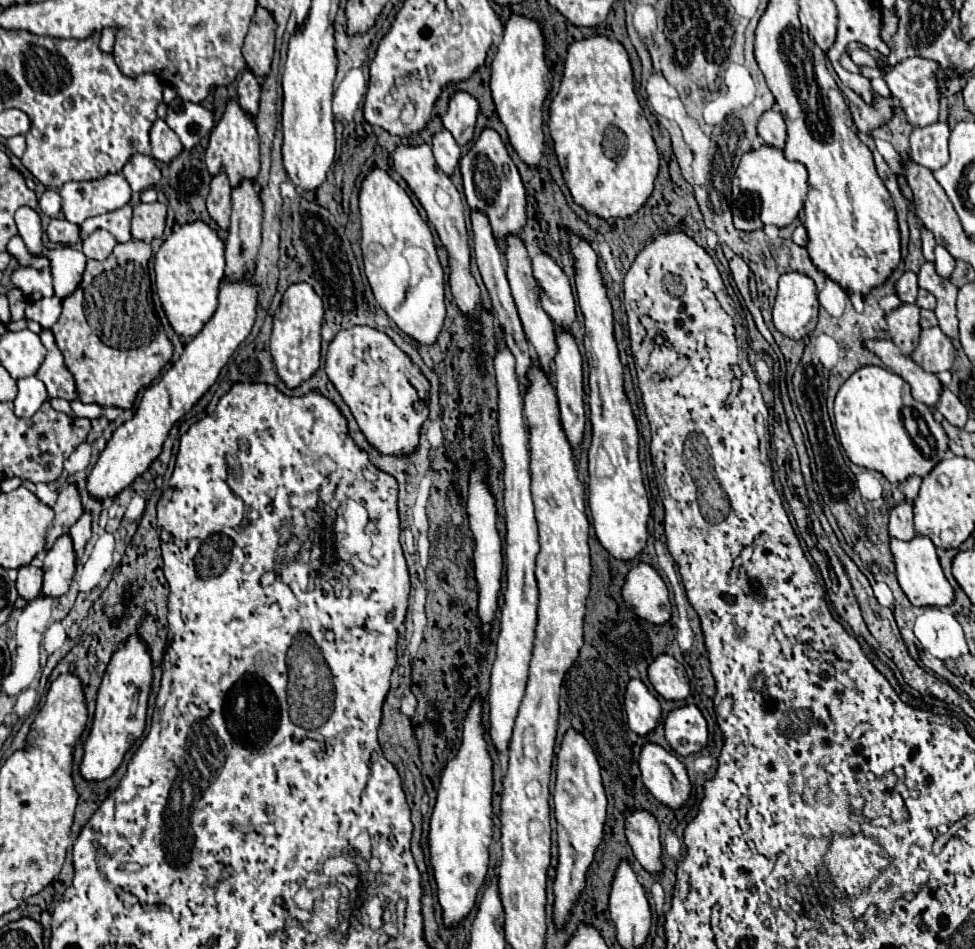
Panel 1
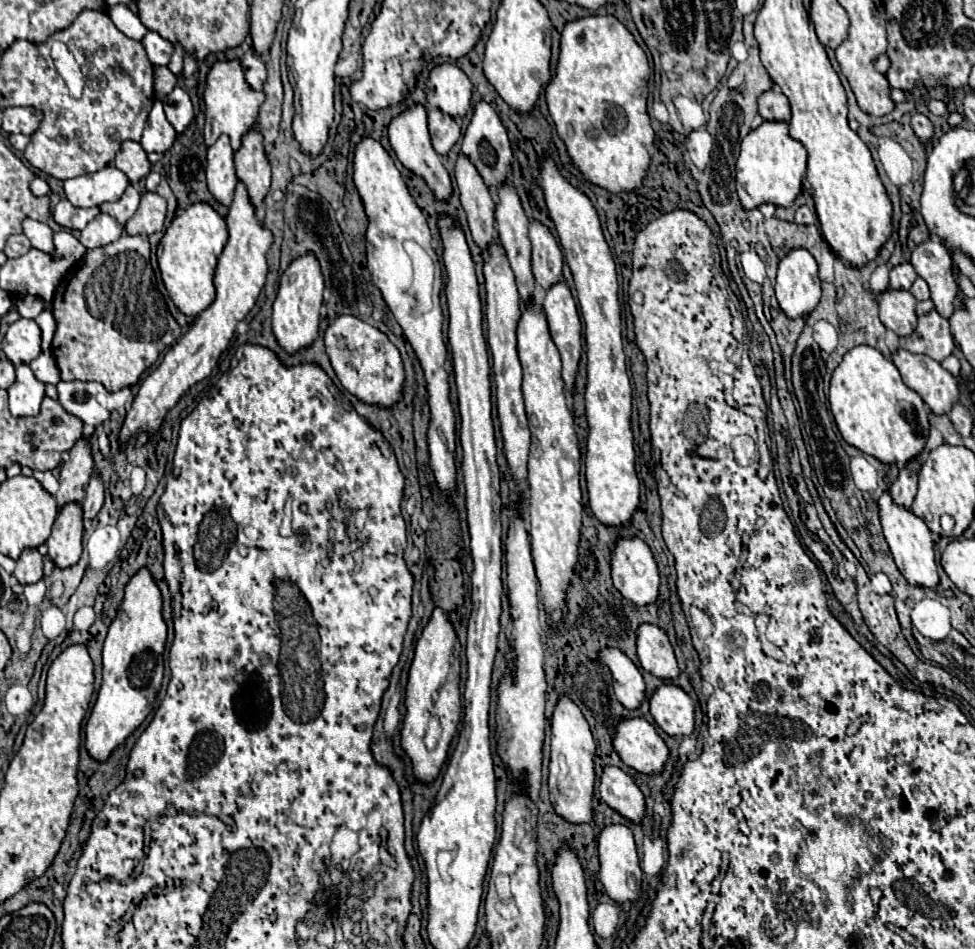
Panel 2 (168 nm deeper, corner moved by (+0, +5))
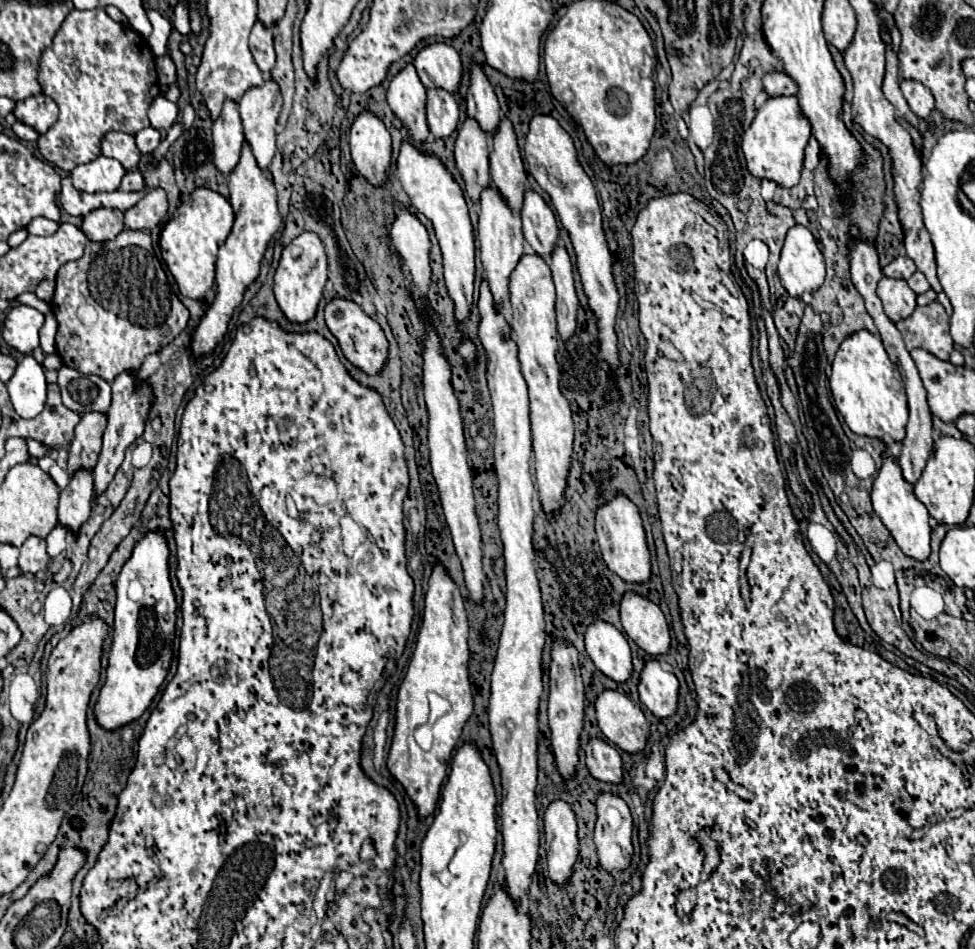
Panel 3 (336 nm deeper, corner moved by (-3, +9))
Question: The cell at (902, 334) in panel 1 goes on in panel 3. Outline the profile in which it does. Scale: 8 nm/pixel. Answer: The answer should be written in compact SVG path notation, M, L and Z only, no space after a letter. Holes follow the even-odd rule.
M883 275L877 285L877 295L883 303L887 317L893 323L901 321L903 317L909 317L913 313L913 309L917 307L917 303L915 303L917 295L911 291L911 287L903 279L891 279L891 277Z

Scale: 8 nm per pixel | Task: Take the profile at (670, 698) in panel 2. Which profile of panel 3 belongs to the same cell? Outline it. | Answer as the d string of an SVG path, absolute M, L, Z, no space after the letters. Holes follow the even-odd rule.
M657 659L645 661L639 675L639 699L655 717L669 717L677 709L679 683L677 677L665 671Z

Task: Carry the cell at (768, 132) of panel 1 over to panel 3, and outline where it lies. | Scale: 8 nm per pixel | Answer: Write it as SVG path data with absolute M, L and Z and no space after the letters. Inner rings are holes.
M771 71L763 75L763 87L767 91L769 97L777 97L777 95L797 95L799 87L797 83L781 71Z

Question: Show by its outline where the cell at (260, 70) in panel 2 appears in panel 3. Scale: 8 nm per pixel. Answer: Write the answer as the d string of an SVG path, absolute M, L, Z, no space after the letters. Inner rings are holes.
M257 21L249 35L249 49L255 57L255 63L259 65L263 75L269 75L269 71L275 65L275 51L273 51L273 27L265 27L261 21Z

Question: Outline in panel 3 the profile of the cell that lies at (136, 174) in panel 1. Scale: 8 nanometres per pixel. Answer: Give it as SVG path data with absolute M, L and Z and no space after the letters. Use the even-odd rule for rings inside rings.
M109 131L101 141L101 155L117 159L127 171L137 169L141 153L135 145L133 135L121 131Z

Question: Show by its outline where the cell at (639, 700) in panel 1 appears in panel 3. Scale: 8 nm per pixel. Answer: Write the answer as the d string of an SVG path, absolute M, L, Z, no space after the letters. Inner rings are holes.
M593 621L585 631L585 651L595 667L613 681L627 681L633 663L625 635L607 621Z

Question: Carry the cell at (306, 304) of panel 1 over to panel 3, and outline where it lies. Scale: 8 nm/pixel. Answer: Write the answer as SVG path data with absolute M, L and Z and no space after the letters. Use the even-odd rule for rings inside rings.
M303 231L297 235L281 253L279 265L275 269L275 299L289 321L305 323L309 321L319 305L319 299L323 295L323 287L327 281L327 255L325 247L317 233Z

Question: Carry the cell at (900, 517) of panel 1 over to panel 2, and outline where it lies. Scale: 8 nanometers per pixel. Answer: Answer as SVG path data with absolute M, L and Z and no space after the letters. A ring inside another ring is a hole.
M910 461L904 469L900 469L898 479L890 487L890 497L896 505L902 505L904 509L912 509L912 501L916 495L916 475L912 471L914 461Z

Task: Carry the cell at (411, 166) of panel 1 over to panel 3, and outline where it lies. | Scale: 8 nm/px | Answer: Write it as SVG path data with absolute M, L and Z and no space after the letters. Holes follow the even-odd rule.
M407 63L389 83L387 103L393 113L409 127L415 141L425 141L429 137L429 127L425 119L425 87L415 73L413 63Z

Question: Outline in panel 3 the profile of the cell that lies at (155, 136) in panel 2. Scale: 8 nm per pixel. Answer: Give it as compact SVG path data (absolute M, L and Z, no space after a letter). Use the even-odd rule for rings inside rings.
M147 127L147 129L141 129L137 135L135 135L135 143L137 143L137 149L143 153L143 155L149 155L157 149L161 141L161 135L157 129L153 127Z

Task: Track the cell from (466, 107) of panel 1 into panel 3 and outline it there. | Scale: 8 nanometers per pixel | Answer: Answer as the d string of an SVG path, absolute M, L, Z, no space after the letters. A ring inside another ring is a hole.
M433 43L423 47L413 59L417 75L421 83L429 89L431 83L435 87L447 89L455 93L461 83L461 59L459 53L447 43Z

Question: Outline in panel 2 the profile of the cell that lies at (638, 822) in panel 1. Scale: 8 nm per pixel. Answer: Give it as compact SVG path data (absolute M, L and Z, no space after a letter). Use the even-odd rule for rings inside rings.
M604 767L600 779L602 799L632 823L642 823L646 815L646 801L630 775L618 767Z

